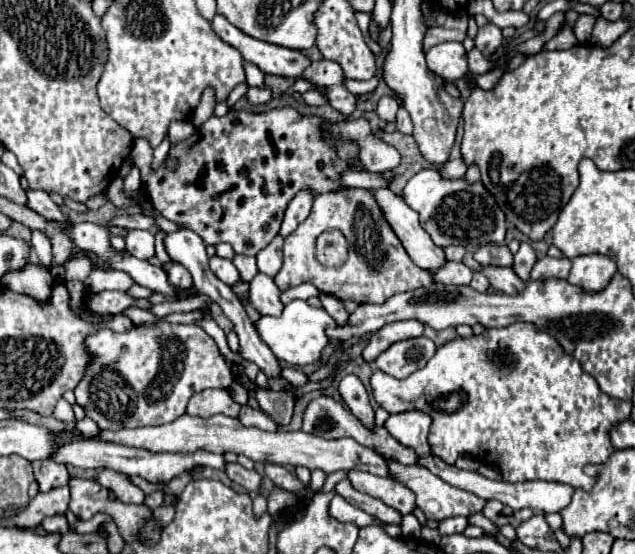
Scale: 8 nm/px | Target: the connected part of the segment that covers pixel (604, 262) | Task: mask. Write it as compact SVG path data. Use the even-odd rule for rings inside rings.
M598 253L582 255L572 259L572 271L570 271L568 283L578 285L582 291L596 293L608 287L616 271L618 271L616 263L606 255L598 255Z

